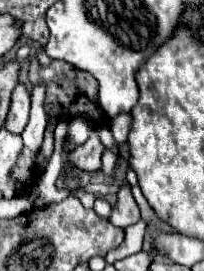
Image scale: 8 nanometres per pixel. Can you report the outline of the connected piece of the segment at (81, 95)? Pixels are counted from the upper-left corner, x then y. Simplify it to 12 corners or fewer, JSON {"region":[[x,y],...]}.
{"region":[[63,60],[39,66],[31,84],[47,84],[45,106],[57,116],[103,118],[97,82]]}

